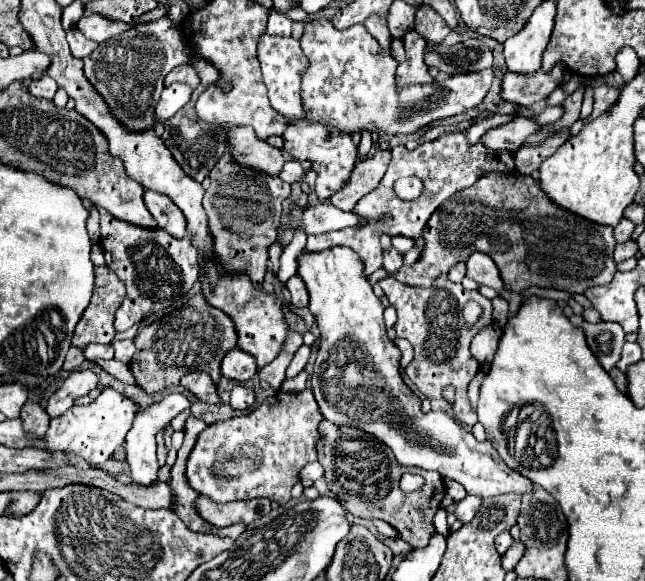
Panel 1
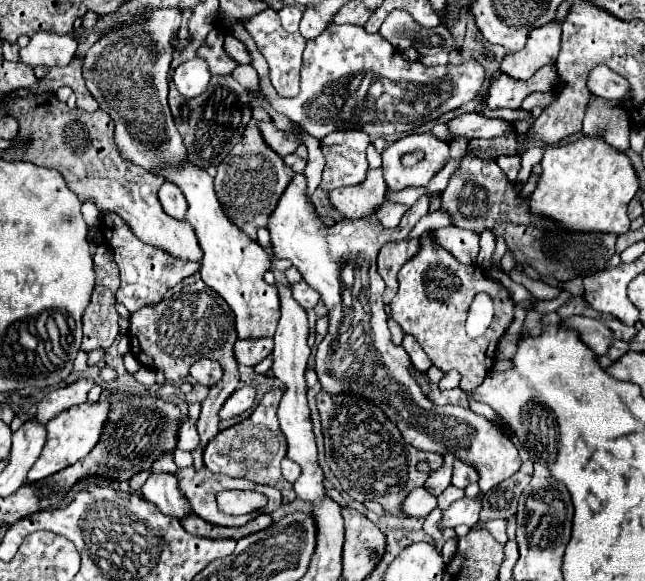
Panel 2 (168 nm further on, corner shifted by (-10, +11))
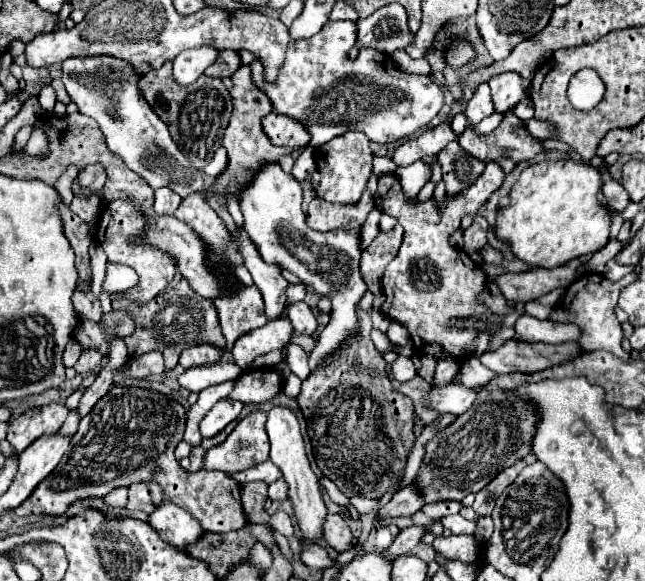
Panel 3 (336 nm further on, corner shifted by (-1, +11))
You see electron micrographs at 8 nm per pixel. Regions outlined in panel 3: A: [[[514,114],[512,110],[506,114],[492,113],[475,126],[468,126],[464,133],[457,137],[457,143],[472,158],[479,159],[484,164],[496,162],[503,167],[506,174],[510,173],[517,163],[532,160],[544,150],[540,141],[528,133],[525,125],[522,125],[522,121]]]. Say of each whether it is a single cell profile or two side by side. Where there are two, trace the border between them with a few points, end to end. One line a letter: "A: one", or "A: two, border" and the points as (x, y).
A: two, border (505, 114), (490, 132), (477, 133), (472, 126)

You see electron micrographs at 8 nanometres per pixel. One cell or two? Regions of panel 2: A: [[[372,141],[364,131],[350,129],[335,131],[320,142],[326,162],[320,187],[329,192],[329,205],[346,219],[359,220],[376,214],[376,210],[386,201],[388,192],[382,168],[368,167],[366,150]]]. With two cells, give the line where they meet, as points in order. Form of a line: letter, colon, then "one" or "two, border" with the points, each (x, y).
A: two, border (369, 167), (366, 176), (358, 184), (337, 187), (328, 191)

